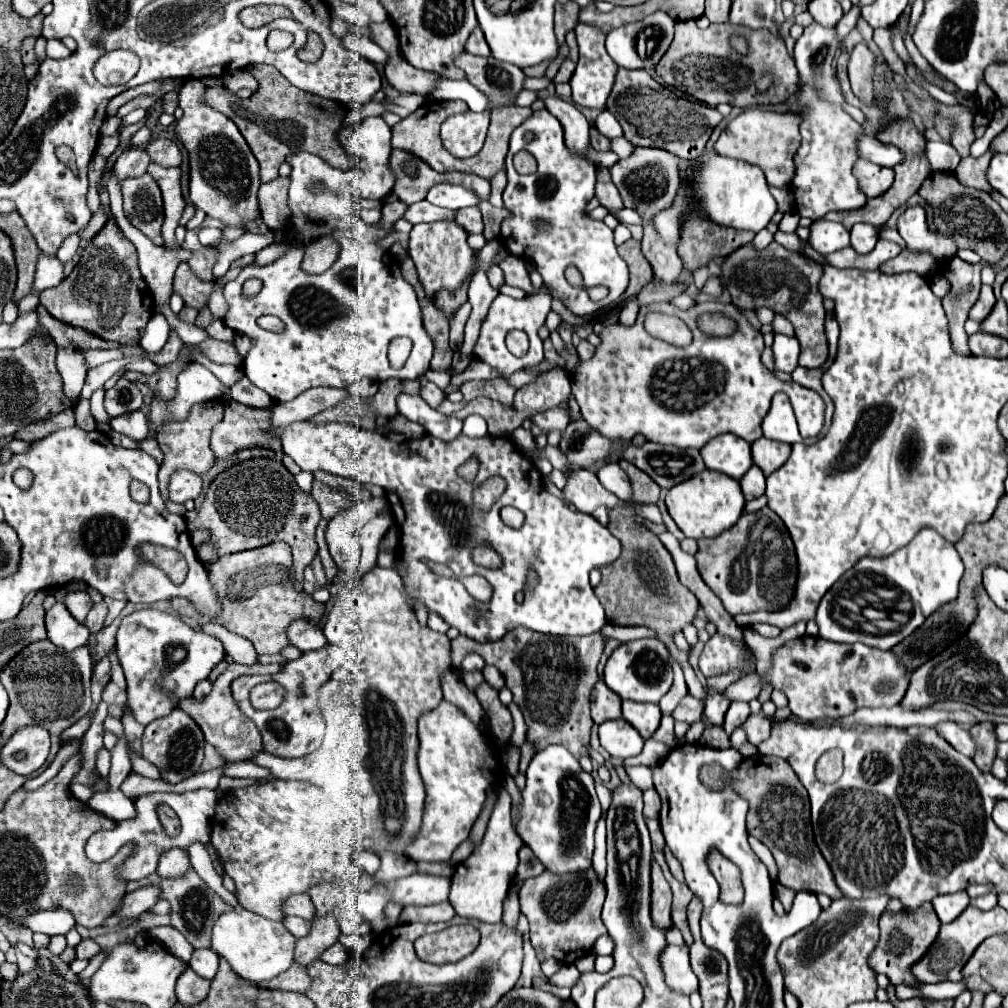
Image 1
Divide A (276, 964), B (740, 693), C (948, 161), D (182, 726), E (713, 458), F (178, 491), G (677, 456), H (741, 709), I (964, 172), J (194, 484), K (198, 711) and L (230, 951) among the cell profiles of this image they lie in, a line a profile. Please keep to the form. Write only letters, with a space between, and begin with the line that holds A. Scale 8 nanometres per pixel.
A L
B
C
D
E
F J
G
H
I
K

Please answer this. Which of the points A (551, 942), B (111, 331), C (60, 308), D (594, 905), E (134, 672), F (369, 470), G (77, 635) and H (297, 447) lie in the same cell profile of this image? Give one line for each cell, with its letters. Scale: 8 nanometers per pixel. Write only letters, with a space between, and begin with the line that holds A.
A D
B C
E
F H
G

